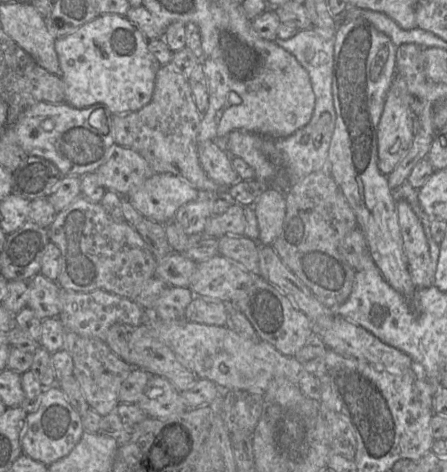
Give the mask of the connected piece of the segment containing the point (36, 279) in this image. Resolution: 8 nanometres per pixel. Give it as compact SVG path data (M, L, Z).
M39 273L29 280L27 306L42 320L58 318L61 311L61 292L62 288L56 281Z

